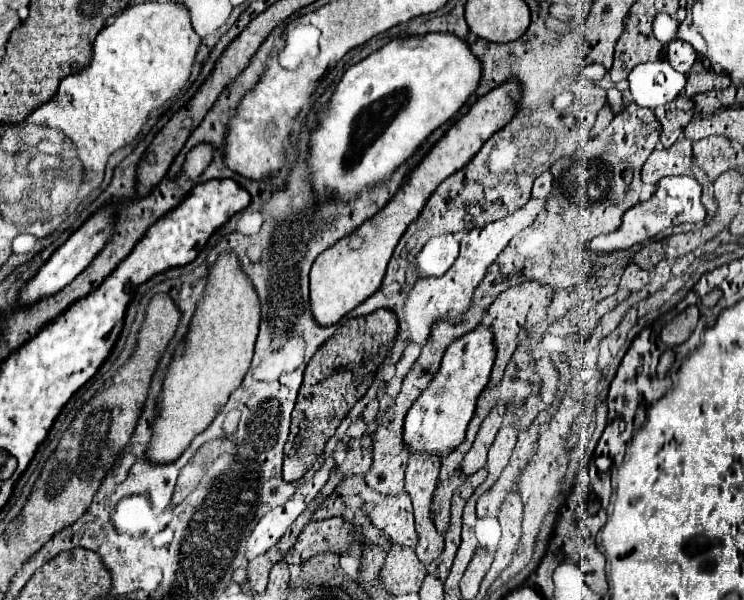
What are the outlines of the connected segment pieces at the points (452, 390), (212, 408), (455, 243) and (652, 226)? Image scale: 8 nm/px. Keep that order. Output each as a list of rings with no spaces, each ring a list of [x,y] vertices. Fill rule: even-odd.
[[[482,324],[448,346],[438,374],[414,402],[404,420],[404,444],[412,454],[444,458],[458,444],[462,444],[468,422],[476,408],[476,400],[490,380],[494,358],[496,352],[492,344],[492,332]]]
[[[222,254],[212,266],[204,298],[198,302],[190,330],[164,378],[164,388],[156,404],[156,420],[152,424],[152,442],[148,458],[156,464],[174,462],[192,442],[192,438],[208,428],[230,394],[246,376],[260,324],[260,300],[248,276],[242,272],[234,254]]]
[[[444,234],[432,238],[416,258],[416,270],[420,278],[426,276],[442,276],[458,258],[460,236],[458,234]]]
[[[694,176],[662,178],[656,194],[648,202],[642,202],[642,204],[636,204],[634,208],[630,208],[624,214],[622,226],[616,232],[598,236],[598,238],[590,240],[588,246],[598,250],[598,252],[604,252],[604,254],[614,252],[614,250],[628,250],[634,244],[640,244],[640,242],[654,238],[658,232],[662,232],[670,226],[678,226],[678,224],[684,224],[684,222],[702,222],[706,218],[706,210],[700,202],[700,194],[702,194],[702,186],[698,184],[698,180]]]

